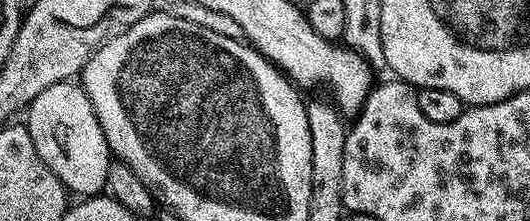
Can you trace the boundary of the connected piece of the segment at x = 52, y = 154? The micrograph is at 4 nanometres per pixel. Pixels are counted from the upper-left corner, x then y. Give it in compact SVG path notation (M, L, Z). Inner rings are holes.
M72 81L48 85L28 104L30 111L24 118L24 126L32 137L34 151L44 165L66 188L78 197L93 197L105 192L108 169L112 162L110 146L100 123L79 86Z

